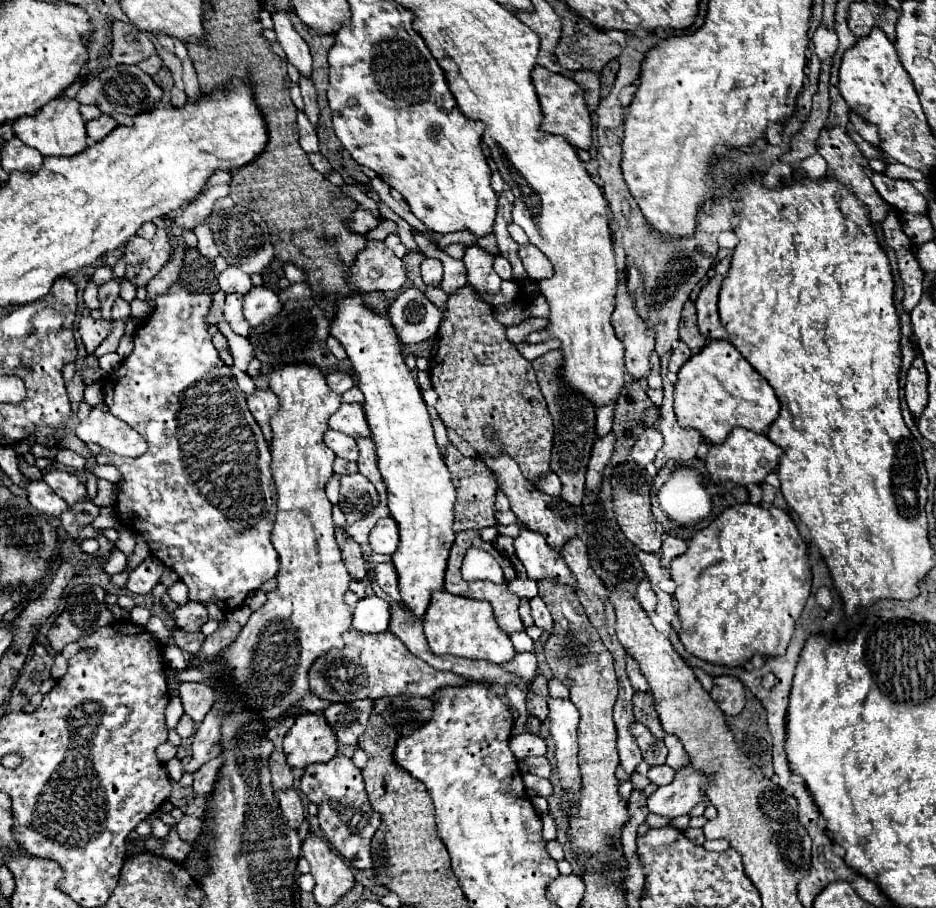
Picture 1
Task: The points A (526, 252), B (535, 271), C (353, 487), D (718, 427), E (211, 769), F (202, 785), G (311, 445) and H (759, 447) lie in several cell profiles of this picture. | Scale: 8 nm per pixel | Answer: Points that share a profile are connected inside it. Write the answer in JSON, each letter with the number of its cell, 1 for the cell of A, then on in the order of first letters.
{"A":1,"B":1,"C":2,"D":3,"E":4,"F":4,"G":5,"H":6}

